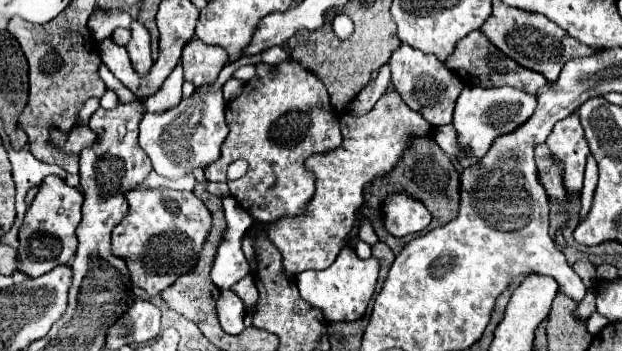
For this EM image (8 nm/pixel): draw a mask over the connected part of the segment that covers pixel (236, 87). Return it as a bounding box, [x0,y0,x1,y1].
[222,77,244,103]

